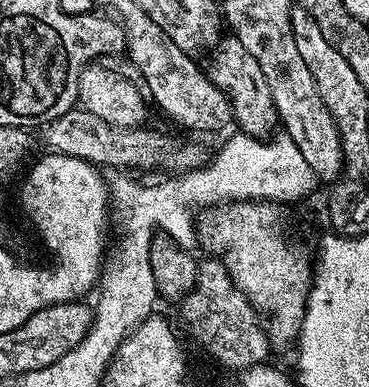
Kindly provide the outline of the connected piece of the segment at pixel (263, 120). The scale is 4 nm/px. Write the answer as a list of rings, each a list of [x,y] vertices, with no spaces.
[[[223,36],[214,43],[211,54],[211,83],[227,96],[231,103],[233,122],[242,133],[263,138],[270,135],[274,126],[280,125],[279,112],[273,102],[273,92],[269,92],[269,83],[265,80],[265,72],[261,72],[261,64],[245,52],[245,44],[233,36]]]

